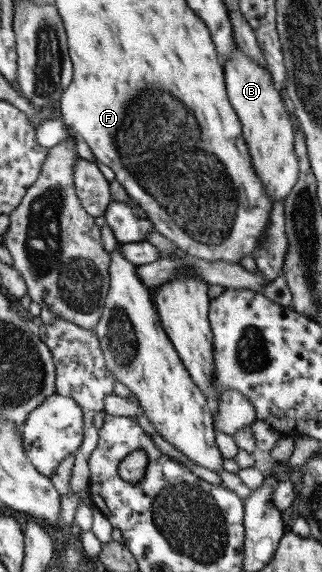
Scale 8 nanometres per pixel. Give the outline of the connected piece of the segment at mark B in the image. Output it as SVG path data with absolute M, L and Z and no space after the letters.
M239 46L231 53L229 61L223 63L228 95L232 106L243 124L243 135L246 137L254 166L266 185L265 191L275 204L284 201L297 181L297 158L293 155L293 135L289 125L288 113L279 99L279 93L273 85L272 73L263 69L255 59L247 57L245 50Z

